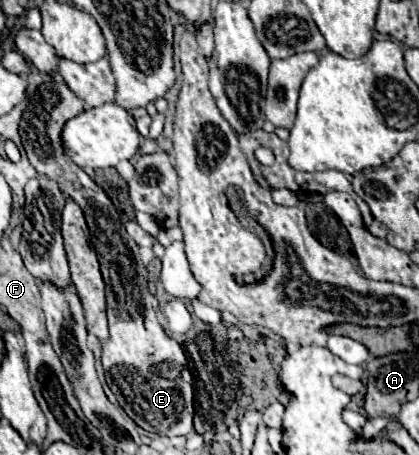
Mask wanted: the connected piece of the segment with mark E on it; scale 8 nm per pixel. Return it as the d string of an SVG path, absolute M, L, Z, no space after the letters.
M60 80L40 84L28 102L30 104L26 106L20 120L20 136L28 160L40 174L54 178L64 194L80 204L92 234L92 244L98 252L102 276L106 282L110 324L110 338L102 346L106 384L116 394L118 404L124 408L124 412L140 428L160 436L186 436L192 432L194 418L192 374L188 370L186 354L176 340L166 336L156 318L156 298L148 290L146 268L140 262L140 256L136 256L134 244L130 242L130 236L120 222L118 210L104 194L104 190L62 150L60 130L66 120L86 110L86 102L80 100Z

